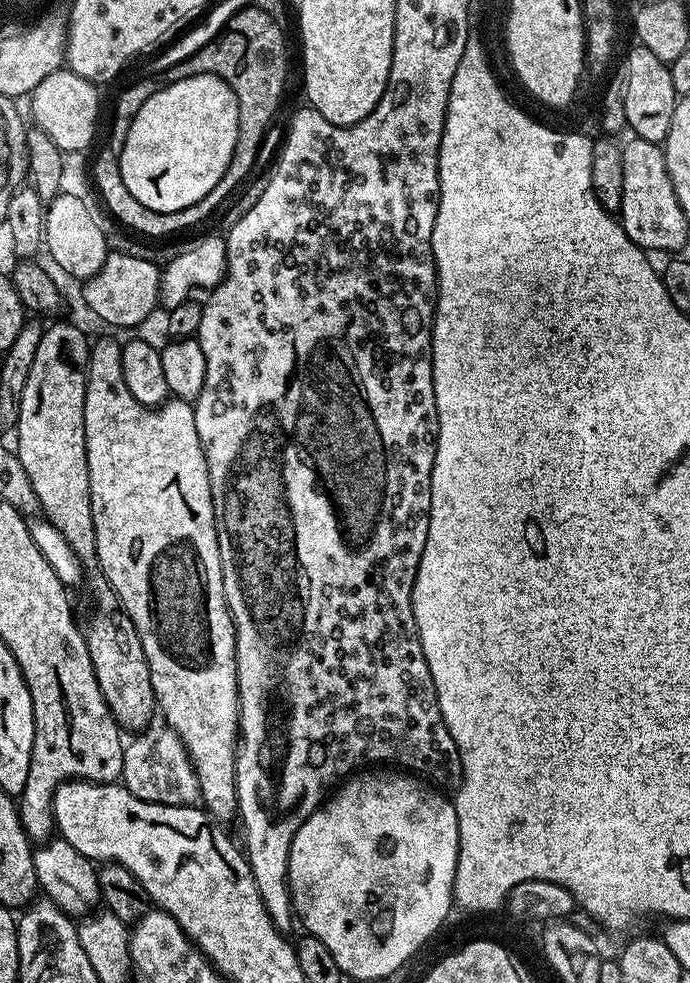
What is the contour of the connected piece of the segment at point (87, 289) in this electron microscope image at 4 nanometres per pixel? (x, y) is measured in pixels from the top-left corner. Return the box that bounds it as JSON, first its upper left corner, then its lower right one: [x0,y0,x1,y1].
[83,251,161,328]

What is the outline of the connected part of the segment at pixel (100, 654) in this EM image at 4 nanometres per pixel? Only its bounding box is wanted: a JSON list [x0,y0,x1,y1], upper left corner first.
[83,576,158,730]

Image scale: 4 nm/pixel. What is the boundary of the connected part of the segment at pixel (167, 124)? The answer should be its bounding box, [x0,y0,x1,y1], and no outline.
[119,72,238,212]

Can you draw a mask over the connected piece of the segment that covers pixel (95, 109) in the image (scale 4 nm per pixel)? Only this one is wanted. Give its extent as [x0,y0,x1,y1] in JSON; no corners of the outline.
[30,66,100,154]

